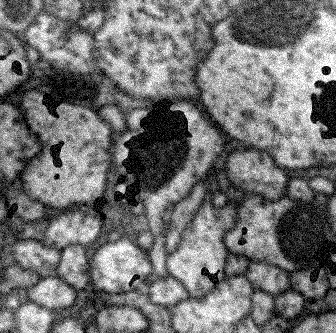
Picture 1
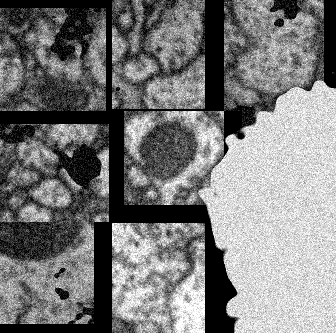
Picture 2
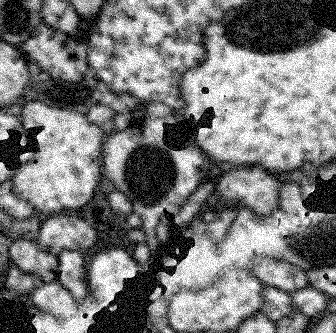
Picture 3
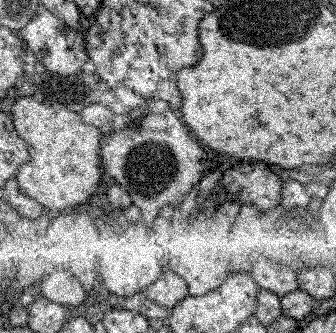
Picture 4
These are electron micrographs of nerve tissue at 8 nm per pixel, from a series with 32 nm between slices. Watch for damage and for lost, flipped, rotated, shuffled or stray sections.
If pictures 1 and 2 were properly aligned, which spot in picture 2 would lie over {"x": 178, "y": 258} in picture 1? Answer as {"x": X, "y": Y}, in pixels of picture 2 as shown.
{"x": 155, "y": 36}

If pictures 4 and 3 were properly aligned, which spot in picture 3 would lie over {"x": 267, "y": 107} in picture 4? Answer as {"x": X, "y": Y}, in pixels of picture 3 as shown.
{"x": 270, "y": 109}

